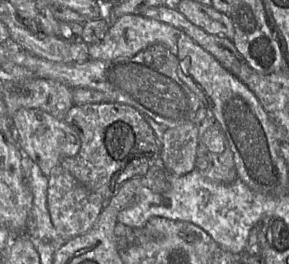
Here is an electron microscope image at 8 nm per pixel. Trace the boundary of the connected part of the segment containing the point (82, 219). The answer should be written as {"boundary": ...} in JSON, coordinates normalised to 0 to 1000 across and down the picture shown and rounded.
{"boundary":[[[208,625],[166,670],[163,784],[176,841],[218,913],[301,883],[363,784],[363,761],[301,716]]]}

